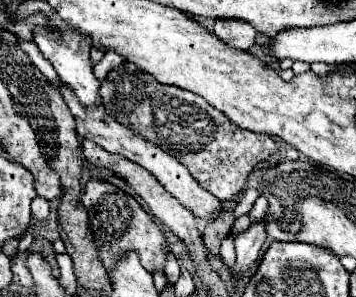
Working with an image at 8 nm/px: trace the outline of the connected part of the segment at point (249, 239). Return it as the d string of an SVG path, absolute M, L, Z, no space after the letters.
M265 219L255 221L249 225L247 231L235 235L235 251L237 251L237 261L233 265L235 273L243 273L249 269L251 263L255 263L261 245L267 239L267 229L265 229Z

